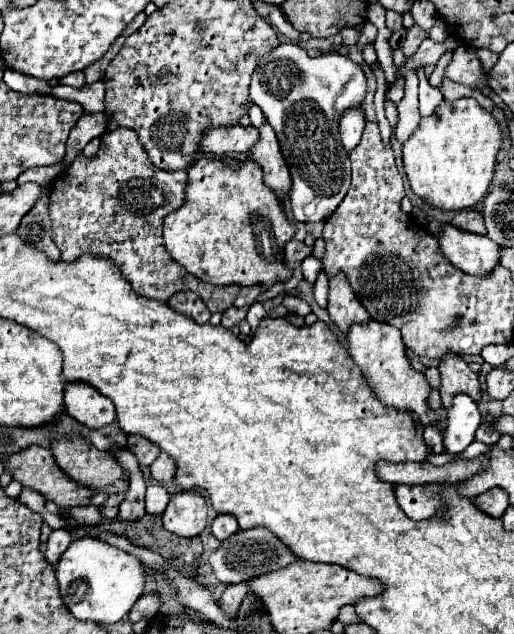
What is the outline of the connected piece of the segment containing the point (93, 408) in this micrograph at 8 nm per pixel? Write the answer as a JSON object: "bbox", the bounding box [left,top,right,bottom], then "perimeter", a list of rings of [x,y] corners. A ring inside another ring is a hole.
{"bbox":[63,383,115,429],"perimeter":[[[65,383],[63,399],[65,399],[65,411],[73,419],[83,421],[83,425],[91,429],[99,429],[115,421],[115,407],[111,405],[111,399],[103,397],[101,393],[95,393],[91,385],[67,385]]]}

